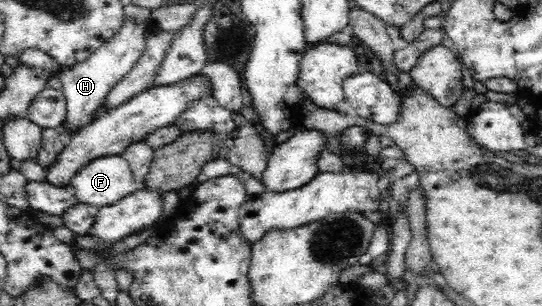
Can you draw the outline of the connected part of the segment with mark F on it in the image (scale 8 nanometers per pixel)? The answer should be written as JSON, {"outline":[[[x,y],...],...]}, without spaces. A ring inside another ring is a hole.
{"outline":[[[121,155],[102,156],[84,165],[69,184],[79,203],[108,207],[144,188],[134,180],[129,162]]]}

